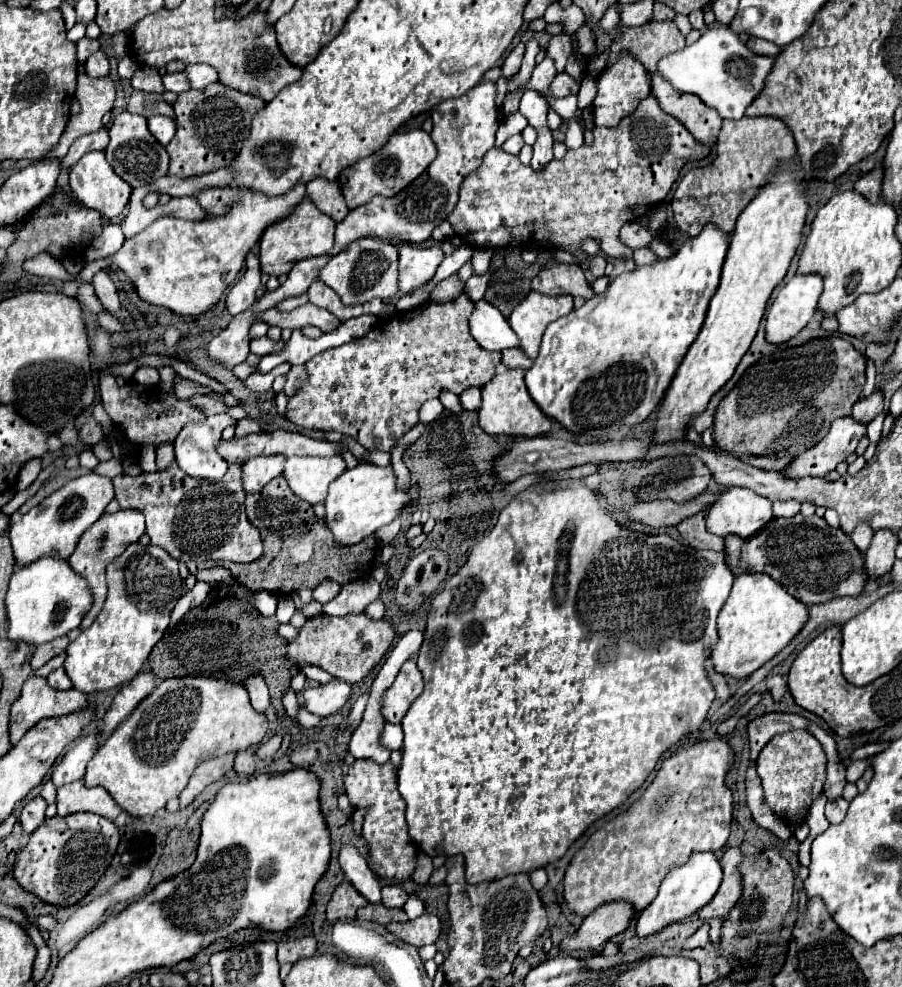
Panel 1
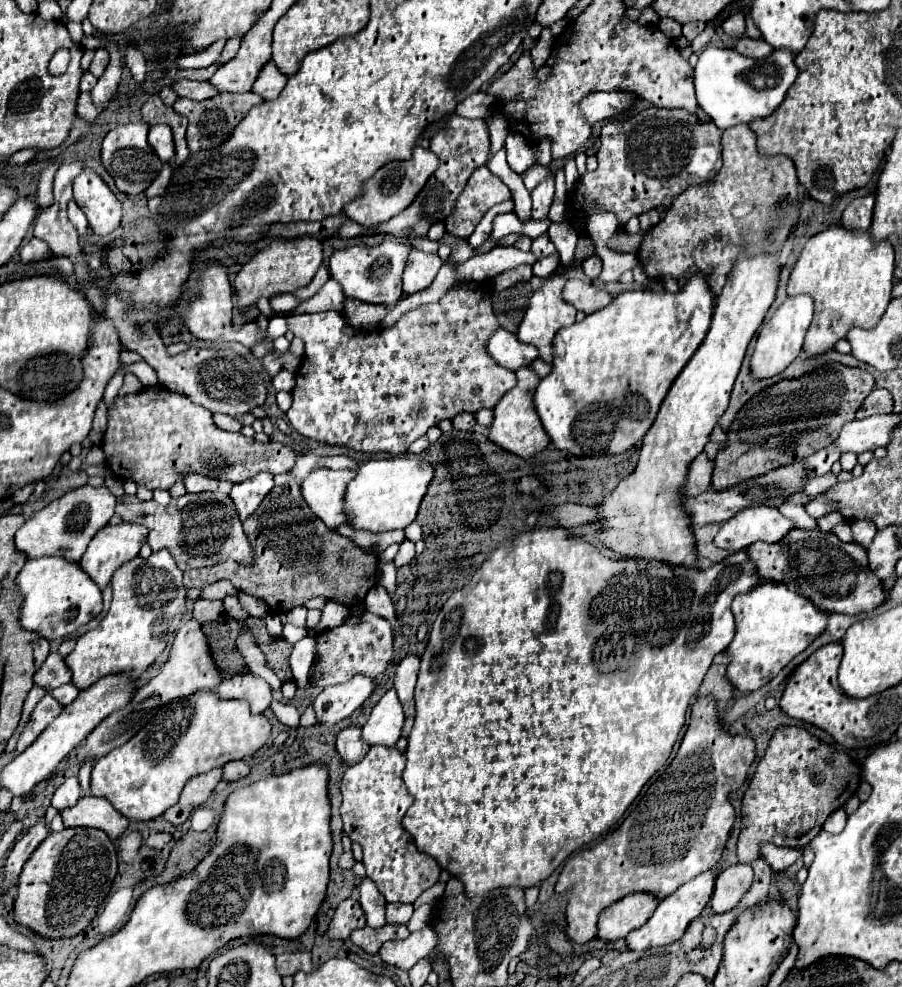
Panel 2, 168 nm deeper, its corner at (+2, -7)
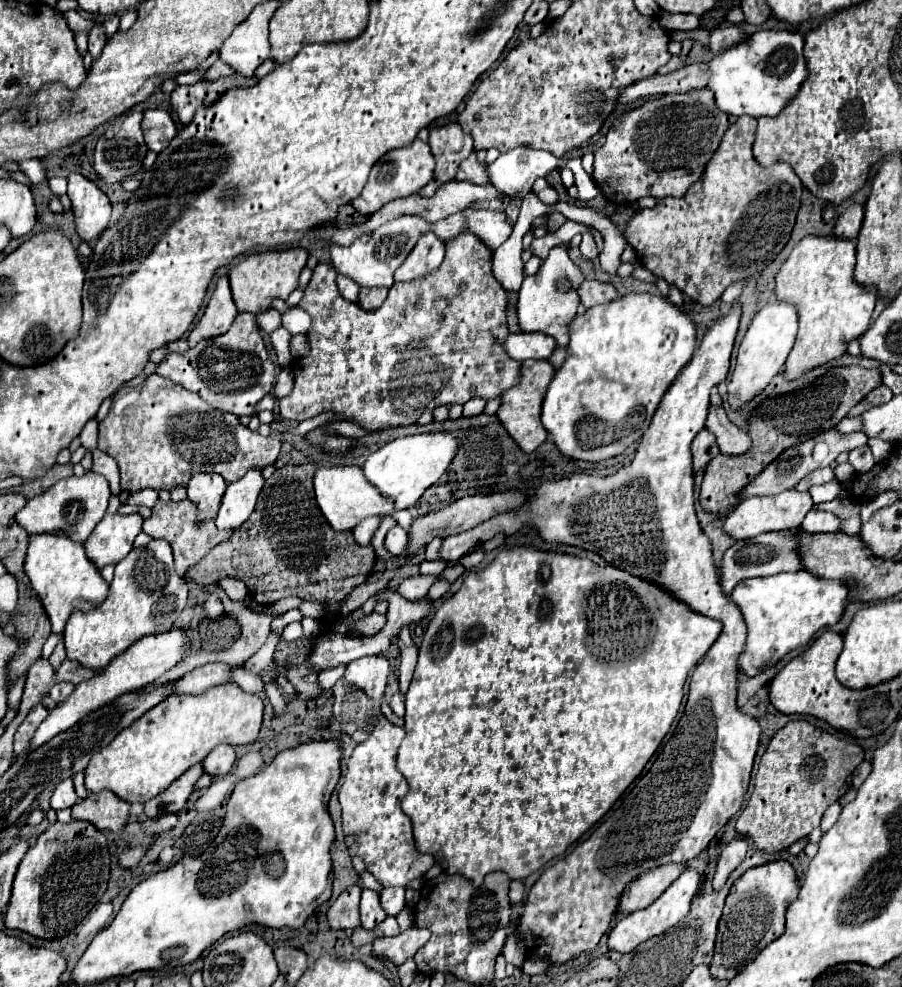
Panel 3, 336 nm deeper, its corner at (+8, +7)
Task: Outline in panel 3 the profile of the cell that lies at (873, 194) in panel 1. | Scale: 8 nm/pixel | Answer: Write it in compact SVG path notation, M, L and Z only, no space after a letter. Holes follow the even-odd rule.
M855 204L851 206L835 224L833 236L835 238L847 238L847 240L855 240L859 230L861 230L861 222L863 222L863 206Z

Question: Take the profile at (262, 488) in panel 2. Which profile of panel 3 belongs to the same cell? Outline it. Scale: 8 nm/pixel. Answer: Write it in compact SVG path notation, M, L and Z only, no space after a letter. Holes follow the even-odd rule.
M249 470L241 480L227 486L219 516L215 520L219 530L237 530L243 522L249 520L255 510L255 502L263 488L263 482L265 480L259 470Z

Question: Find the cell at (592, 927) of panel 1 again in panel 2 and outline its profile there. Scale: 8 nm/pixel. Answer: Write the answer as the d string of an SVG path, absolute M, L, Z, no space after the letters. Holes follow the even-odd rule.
M637 892L607 906L599 914L597 938L603 942L625 938L631 930L643 926L651 918L657 902L659 898L655 898L653 894Z

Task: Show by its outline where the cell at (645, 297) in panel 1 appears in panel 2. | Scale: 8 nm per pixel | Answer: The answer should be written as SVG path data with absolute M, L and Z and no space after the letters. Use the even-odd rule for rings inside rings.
M697 272L681 284L679 292L627 290L617 294L609 306L561 328L553 340L553 368L535 390L535 410L553 444L575 456L619 454L635 446L651 428L673 380L703 342L711 324L713 300L709 278Z

